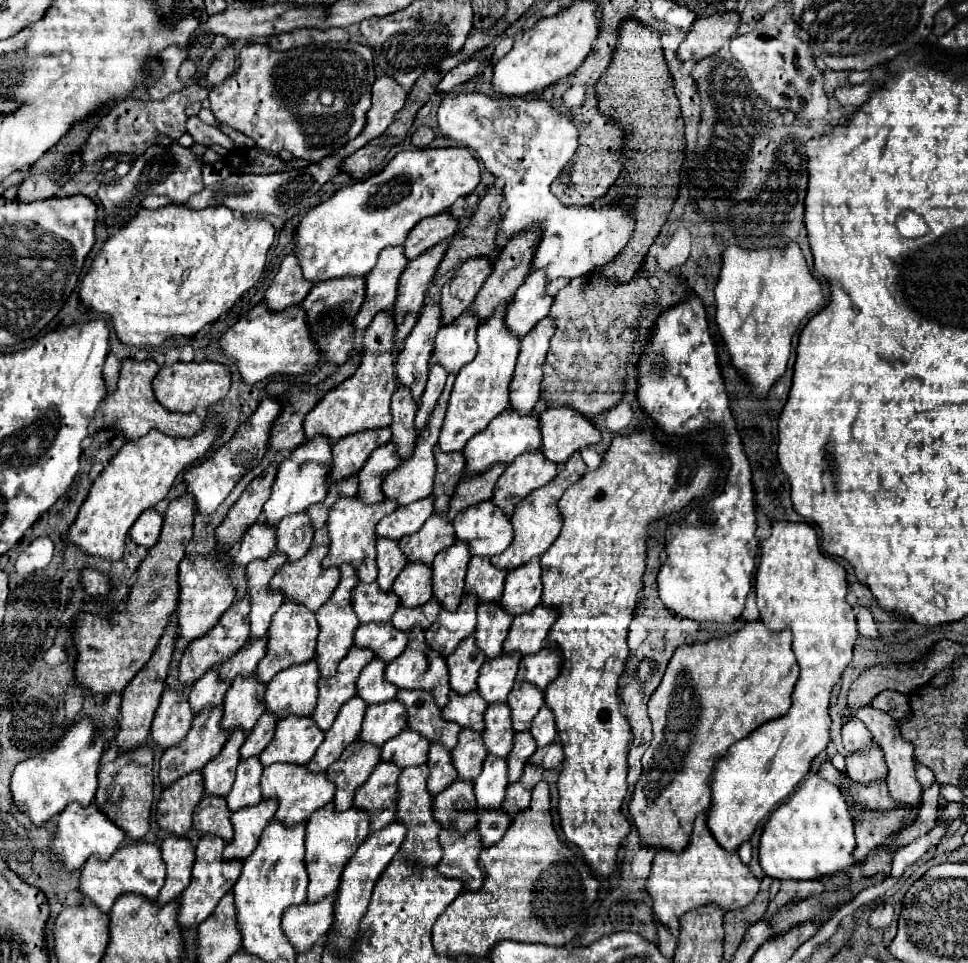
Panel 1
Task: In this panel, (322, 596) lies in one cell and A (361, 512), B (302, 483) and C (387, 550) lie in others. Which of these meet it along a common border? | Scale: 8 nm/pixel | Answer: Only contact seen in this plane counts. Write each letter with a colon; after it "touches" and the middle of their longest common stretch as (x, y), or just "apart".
A: touches (323, 559)
B: apart
C: apart

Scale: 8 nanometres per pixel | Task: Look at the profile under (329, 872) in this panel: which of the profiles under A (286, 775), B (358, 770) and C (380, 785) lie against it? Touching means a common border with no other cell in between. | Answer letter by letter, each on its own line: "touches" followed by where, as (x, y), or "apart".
A: touches (318, 808)
B: touches (339, 811)
C: touches (367, 814)

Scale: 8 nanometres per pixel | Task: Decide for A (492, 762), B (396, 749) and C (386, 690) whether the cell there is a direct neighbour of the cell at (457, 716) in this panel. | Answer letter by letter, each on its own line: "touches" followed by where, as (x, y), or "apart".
A: apart
B: apart
C: apart

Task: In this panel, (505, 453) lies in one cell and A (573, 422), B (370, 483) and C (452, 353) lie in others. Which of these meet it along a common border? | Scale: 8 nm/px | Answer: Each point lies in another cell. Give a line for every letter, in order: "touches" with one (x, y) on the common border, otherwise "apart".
A: touches (540, 431)
B: apart
C: apart

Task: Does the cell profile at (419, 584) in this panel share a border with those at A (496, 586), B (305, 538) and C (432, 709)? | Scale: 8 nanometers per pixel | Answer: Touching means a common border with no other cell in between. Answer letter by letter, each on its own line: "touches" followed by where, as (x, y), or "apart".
A: apart
B: apart
C: apart

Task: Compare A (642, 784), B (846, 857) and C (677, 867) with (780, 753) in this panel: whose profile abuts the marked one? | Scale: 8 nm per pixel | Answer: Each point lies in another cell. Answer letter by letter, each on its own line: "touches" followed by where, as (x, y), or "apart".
A: touches (768, 720)
B: touches (787, 798)
C: touches (715, 838)

